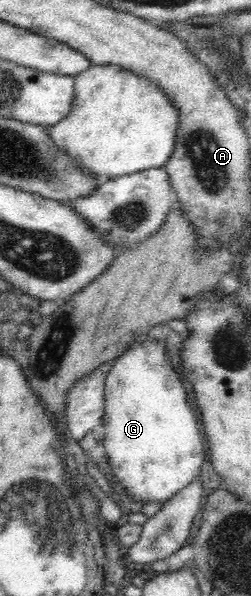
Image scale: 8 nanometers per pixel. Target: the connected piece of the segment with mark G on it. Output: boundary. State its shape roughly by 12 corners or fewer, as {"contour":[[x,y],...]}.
{"contour":[[165,343],[128,345],[106,378],[115,483],[168,501],[205,462]]}

